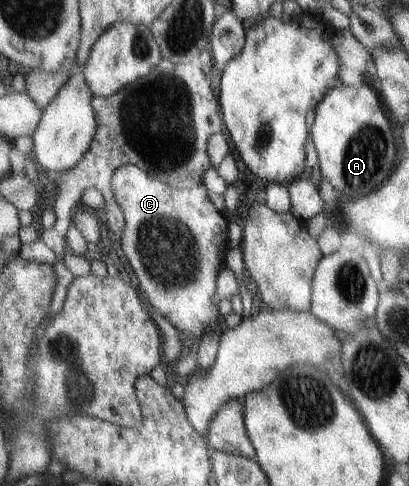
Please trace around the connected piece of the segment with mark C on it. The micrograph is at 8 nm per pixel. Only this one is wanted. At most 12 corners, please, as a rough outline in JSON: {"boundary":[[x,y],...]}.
{"boundary":[[111,182],[143,293],[197,341],[219,328],[229,219],[199,184]]}

